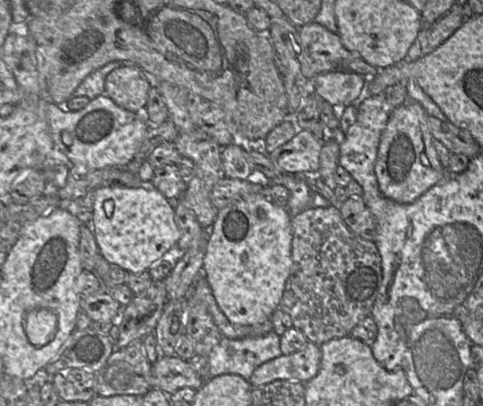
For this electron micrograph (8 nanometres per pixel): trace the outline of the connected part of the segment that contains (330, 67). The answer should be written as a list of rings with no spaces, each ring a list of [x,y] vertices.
[[[315,21],[298,27],[298,33],[301,42],[301,71],[307,79],[336,70],[355,72],[371,78],[379,70],[345,48],[338,33],[329,31]]]

